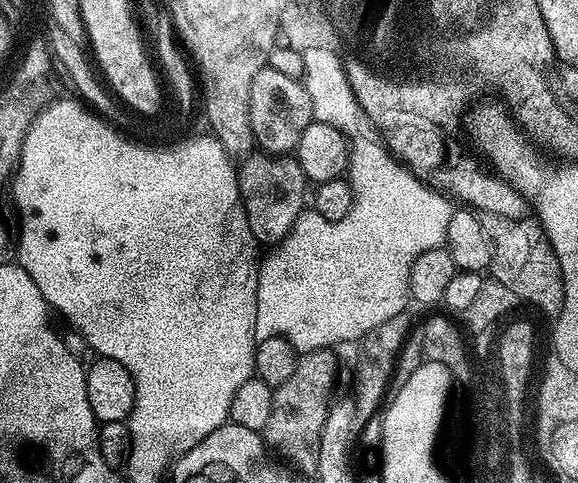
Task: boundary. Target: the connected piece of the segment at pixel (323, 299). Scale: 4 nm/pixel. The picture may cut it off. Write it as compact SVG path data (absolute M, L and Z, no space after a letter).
M303 55L303 83L307 94L311 94L314 120L335 126L348 141L347 179L353 189L353 205L339 222L331 222L312 210L300 212L289 233L270 251L274 252L266 260L264 257L260 261L257 269L257 339L277 336L301 354L329 350L335 346L332 344L345 344L348 340L360 341L361 337L375 330L379 322L387 322L387 318L395 318L395 314L406 311L411 300L411 266L419 254L444 245L447 222L451 222L451 214L455 211L450 197L428 188L381 143L381 135L356 100L343 60L335 55Z

